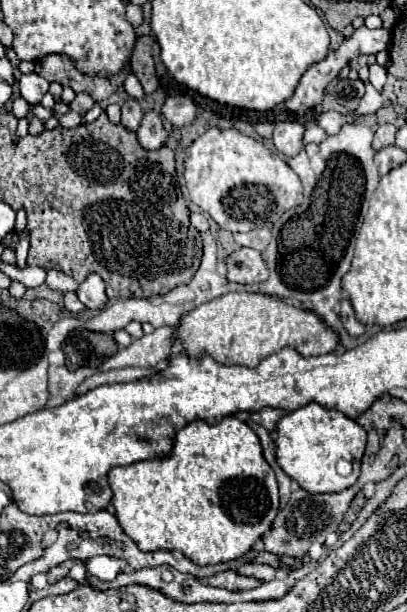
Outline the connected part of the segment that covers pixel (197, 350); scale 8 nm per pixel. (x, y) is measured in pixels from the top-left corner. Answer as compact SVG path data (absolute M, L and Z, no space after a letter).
M232 292L196 306L180 318L176 338L190 358L212 356L218 364L256 368L264 358L290 346L300 356L320 356L334 352L338 334L330 330L314 312L282 302L280 298L250 292Z

